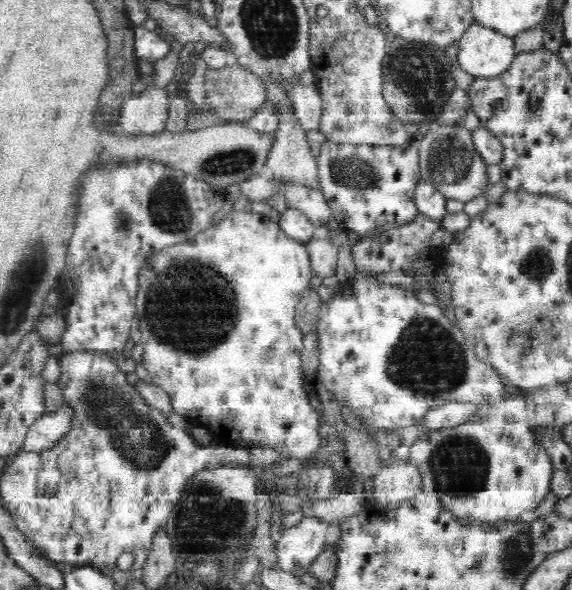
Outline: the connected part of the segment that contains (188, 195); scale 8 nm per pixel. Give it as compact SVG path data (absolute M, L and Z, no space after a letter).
M147 158L88 173L81 193L80 213L66 251L66 267L60 276L60 304L68 308L64 315L67 330L60 341L62 349L100 353L115 361L122 359L132 319L137 317L135 301L140 289L139 275L148 265L147 261L210 227L214 214L222 211L224 199L224 189L208 183L204 176L193 176Z

